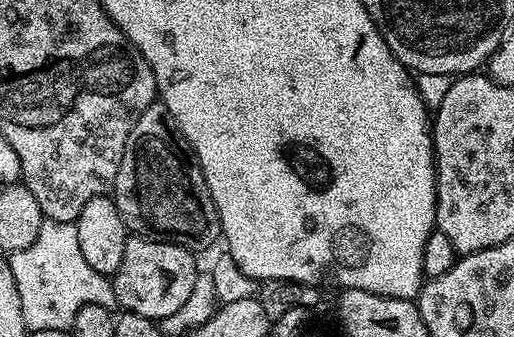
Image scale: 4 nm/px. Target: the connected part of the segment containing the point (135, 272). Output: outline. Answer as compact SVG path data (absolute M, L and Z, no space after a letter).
M130 235L123 246L123 262L119 262L119 270L111 277L118 305L126 312L155 321L175 313L195 285L199 265L193 256L190 249L169 244L164 238Z

